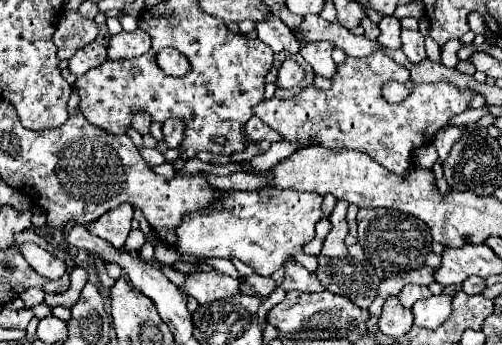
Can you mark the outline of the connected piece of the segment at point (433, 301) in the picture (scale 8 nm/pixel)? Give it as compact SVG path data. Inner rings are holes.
M431 295L429 299L421 299L413 305L413 315L415 315L415 325L419 327L429 327L429 329L437 329L439 325L443 325L449 315L451 315L451 303L453 303L455 295Z

